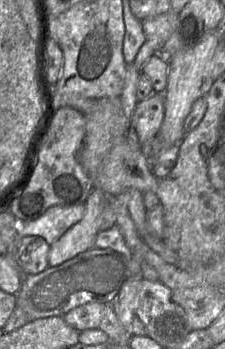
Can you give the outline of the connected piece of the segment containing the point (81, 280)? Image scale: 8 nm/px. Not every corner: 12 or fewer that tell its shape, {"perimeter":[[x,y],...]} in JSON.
{"perimeter":[[95,246],[25,276],[28,320],[110,304],[131,277],[130,254]]}

